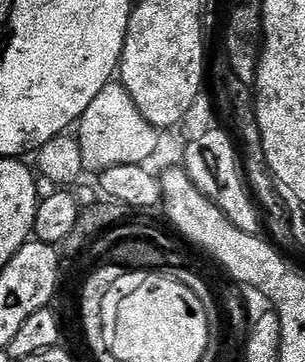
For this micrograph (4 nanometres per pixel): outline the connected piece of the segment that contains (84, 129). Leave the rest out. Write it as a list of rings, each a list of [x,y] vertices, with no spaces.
[[[112,83],[103,88],[101,95],[85,107],[85,115],[77,122],[78,129],[77,140],[84,157],[84,170],[87,171],[102,171],[127,164],[146,166],[147,160],[159,149],[160,130],[152,127],[149,119],[137,111],[137,103],[133,103],[122,83]]]

